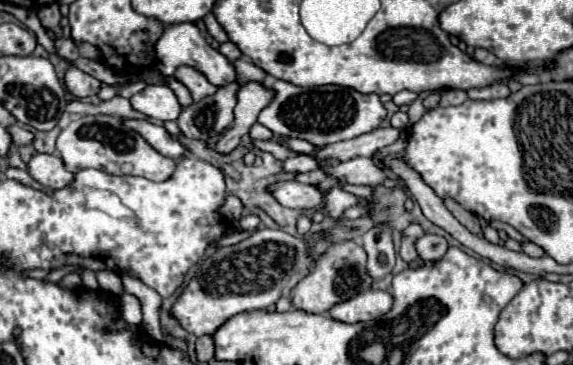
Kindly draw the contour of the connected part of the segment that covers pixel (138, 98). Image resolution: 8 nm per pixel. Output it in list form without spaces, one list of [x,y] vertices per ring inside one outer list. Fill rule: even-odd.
[[[147,85],[129,101],[135,111],[159,121],[177,121],[181,113],[181,105],[167,85]]]

